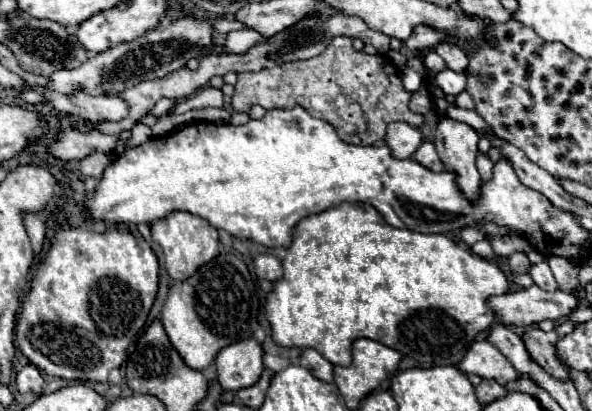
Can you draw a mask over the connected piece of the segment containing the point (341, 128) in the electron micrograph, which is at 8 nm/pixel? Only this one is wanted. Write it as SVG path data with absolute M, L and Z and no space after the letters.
M341 35L341 37L333 37L331 45L317 57L275 65L273 69L261 69L257 73L241 73L235 83L231 105L235 111L243 111L243 113L249 113L253 105L261 105L263 109L283 109L283 107L301 105L303 109L307 109L309 115L319 117L329 125L333 125L341 141L351 145L377 145L385 139L385 131L391 121L407 121L409 125L415 127L423 123L423 115L413 113L409 109L409 99L411 93L403 87L397 67L385 55L367 55L363 51L355 51L351 39Z

